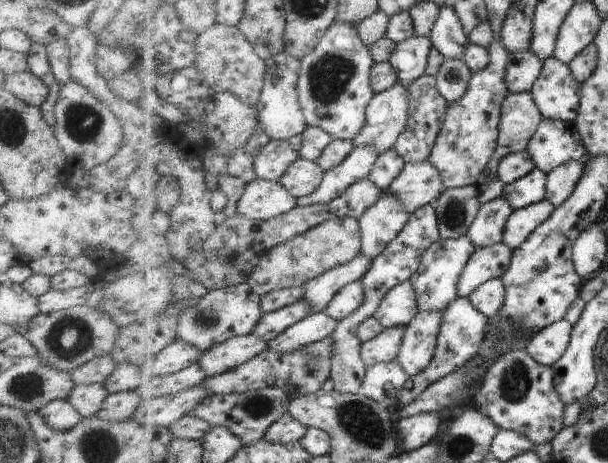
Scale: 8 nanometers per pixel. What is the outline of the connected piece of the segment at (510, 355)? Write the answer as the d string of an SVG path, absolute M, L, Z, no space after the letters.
M527 350L505 352L502 357L493 364L489 375L485 377L482 388L477 391L477 399L474 407L489 415L500 428L506 430L521 431L523 435L529 435L536 445L553 442L554 439L565 430L565 403L555 387L555 374L553 366L539 363Z

